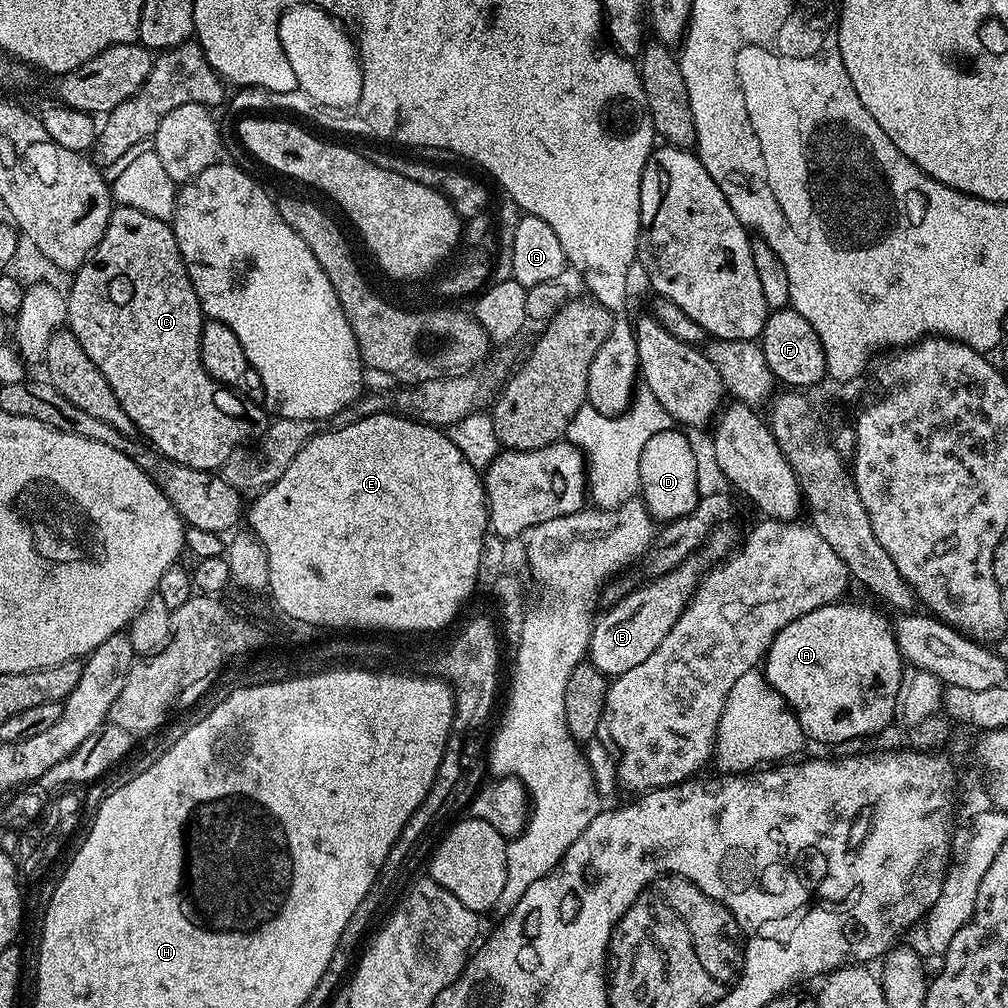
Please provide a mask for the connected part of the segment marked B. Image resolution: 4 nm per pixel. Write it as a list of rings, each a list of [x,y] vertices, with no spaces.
[[[690,559],[674,570],[657,575],[657,580],[626,593],[601,620],[599,617],[593,623],[587,659],[600,673],[609,678],[621,676],[626,670],[634,670],[638,662],[646,662],[658,650],[662,638],[670,634],[674,622],[678,622],[682,610],[696,593],[702,579],[698,561]]]

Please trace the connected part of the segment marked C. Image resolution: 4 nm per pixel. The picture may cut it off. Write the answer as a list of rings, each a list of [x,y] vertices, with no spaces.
[[[130,206],[113,207],[110,222],[102,234],[102,242],[98,242],[96,249],[88,255],[88,261],[81,268],[76,269],[71,280],[72,289],[67,289],[66,292],[68,301],[67,327],[74,334],[74,338],[78,338],[78,342],[82,342],[82,350],[86,350],[90,362],[94,362],[94,366],[98,366],[98,370],[102,370],[102,378],[106,378],[106,382],[110,382],[110,390],[114,390],[114,398],[118,398],[118,402],[122,402],[122,410],[126,410],[133,429],[137,433],[140,431],[141,434],[139,433],[139,435],[165,460],[173,460],[191,468],[223,469],[226,458],[230,458],[232,451],[247,441],[244,439],[247,438],[248,431],[255,424],[261,423],[260,425],[263,425],[265,423],[266,412],[259,403],[256,403],[257,405],[252,404],[248,408],[247,402],[242,397],[235,396],[234,393],[236,392],[231,387],[220,384],[204,369],[202,354],[200,353],[200,339],[202,338],[206,317],[200,309],[198,294],[188,277],[184,259],[178,250],[178,242],[172,233],[171,223],[158,218],[150,218],[150,214],[142,214],[142,210],[134,210]]]

